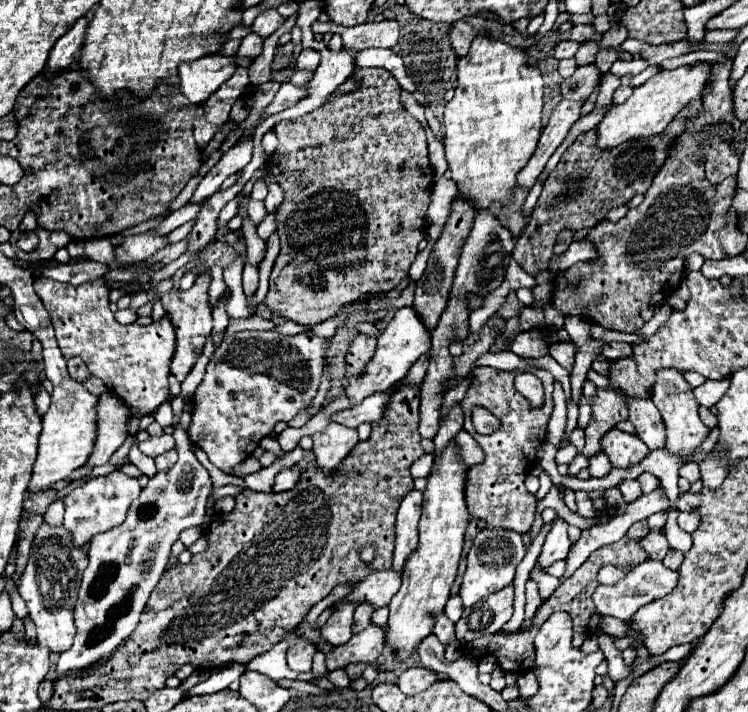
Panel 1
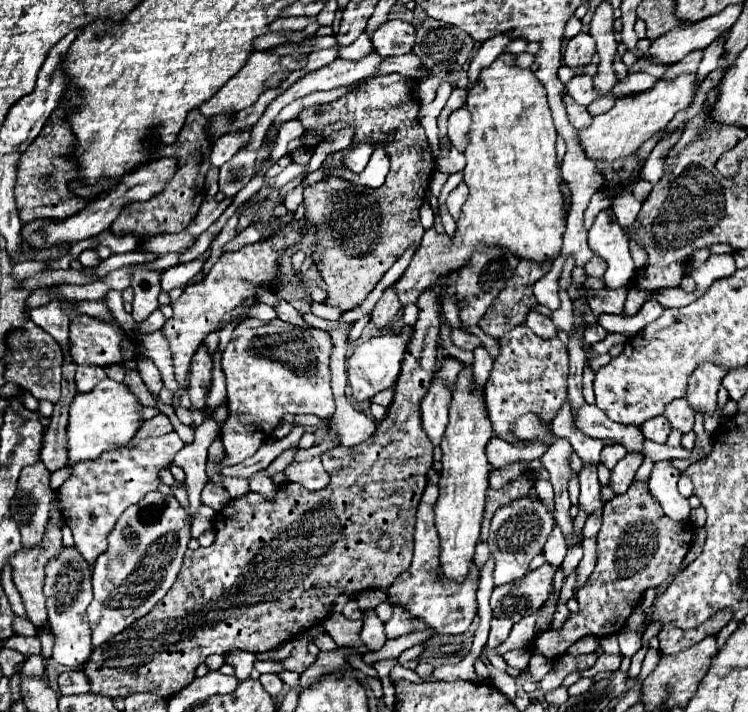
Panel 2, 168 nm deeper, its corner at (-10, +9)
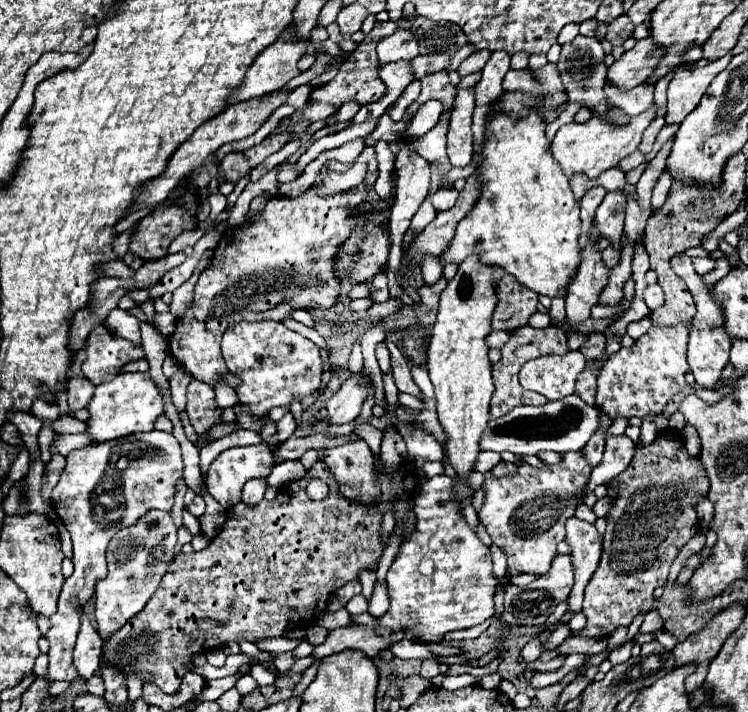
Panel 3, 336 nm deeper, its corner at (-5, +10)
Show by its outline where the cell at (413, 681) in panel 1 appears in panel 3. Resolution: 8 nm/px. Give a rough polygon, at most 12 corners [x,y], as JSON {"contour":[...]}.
{"contour":[[425,659],[419,675],[425,679],[437,677],[439,663]]}

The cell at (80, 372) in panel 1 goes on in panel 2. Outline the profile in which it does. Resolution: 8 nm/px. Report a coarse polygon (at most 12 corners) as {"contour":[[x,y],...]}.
{"contour":[[78,366],[76,392],[86,394],[104,380],[104,368]]}

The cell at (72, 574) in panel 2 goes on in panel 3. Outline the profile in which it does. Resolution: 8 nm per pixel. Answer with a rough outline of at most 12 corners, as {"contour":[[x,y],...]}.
{"contour":[[81,611],[73,665],[83,679],[97,673],[103,639]]}

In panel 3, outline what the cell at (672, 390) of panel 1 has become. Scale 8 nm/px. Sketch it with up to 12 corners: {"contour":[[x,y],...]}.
{"contour":[[685,253],[671,269],[687,283],[697,315],[687,361],[699,387],[713,389],[729,363],[721,309]]}

